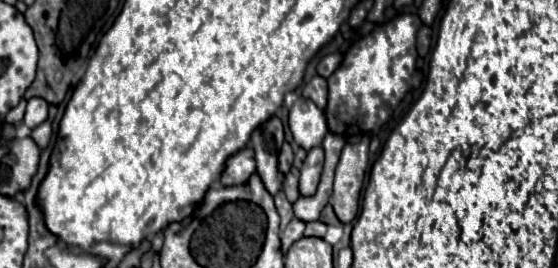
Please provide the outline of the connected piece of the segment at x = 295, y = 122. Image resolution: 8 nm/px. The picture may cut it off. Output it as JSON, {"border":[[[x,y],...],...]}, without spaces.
{"border":[[[299,97],[289,109],[289,129],[297,145],[305,151],[321,145],[327,129],[325,113],[313,105],[313,101]]]}

